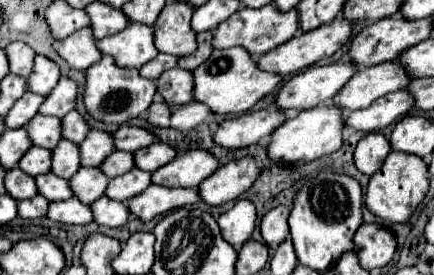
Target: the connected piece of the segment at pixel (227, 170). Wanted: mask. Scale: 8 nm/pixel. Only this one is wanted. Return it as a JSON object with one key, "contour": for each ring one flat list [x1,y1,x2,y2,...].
{"contour":[[253,155,231,159,199,185,199,195,207,205,223,205,253,187,259,177,261,169,257,167,257,159]]}

